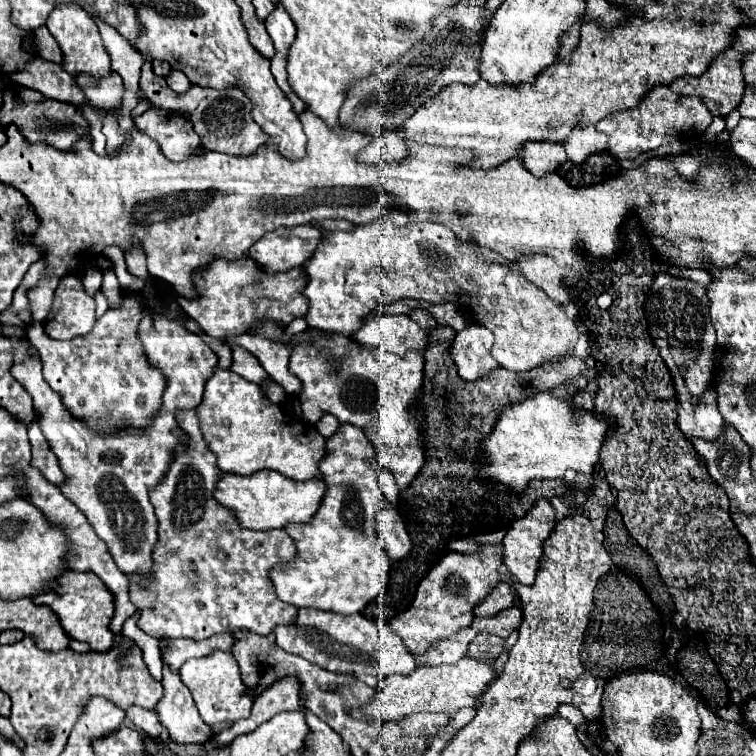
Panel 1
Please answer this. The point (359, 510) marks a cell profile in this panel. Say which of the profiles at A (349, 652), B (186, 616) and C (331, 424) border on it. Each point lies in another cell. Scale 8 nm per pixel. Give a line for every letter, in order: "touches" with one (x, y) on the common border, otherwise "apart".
A: touches (329, 610)
B: touches (281, 563)
C: touches (335, 433)

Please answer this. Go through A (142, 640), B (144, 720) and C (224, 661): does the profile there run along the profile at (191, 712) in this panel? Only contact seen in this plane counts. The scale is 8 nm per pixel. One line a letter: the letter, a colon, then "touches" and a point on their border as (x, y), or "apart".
A: touches (162, 673)
B: touches (161, 723)
C: touches (193, 700)

